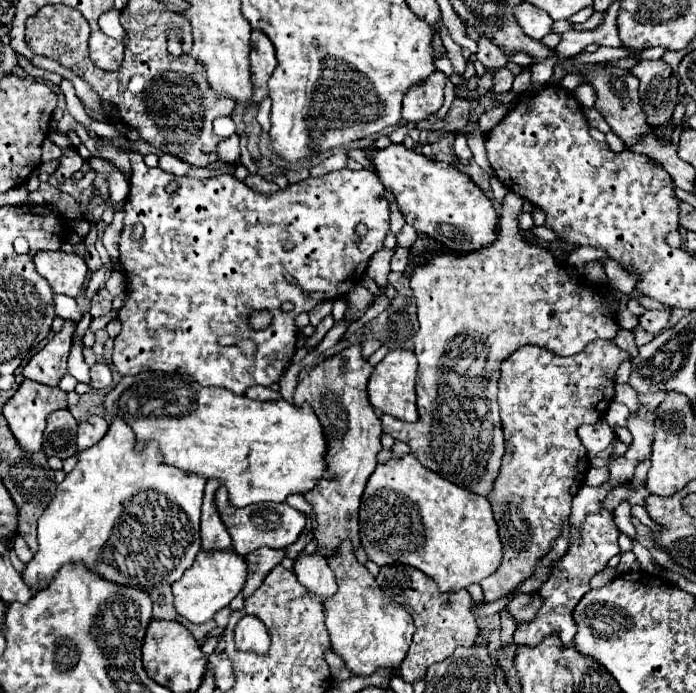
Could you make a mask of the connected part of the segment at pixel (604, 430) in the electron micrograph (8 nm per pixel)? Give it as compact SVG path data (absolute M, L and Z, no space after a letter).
M598 419L594 425L580 425L580 441L588 449L588 455L594 457L600 451L604 451L614 441L614 429L604 423L604 419Z

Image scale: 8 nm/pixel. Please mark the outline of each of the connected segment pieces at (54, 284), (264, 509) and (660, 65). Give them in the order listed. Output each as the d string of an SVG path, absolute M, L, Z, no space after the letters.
M38 251L34 255L36 271L50 283L54 293L76 297L86 281L88 267L76 253L64 251Z
M220 487L214 495L214 503L216 509L220 513L220 519L224 523L224 527L228 529L230 537L232 537L232 551L236 551L238 555L248 555L260 547L272 547L272 549L284 549L292 543L296 543L298 535L302 533L304 525L306 525L306 517L304 513L292 509L286 503L252 503L250 507L242 507L236 509L230 505L228 501L228 493L224 487Z
M638 61L630 69L640 79L640 103L644 107L648 125L652 129L672 119L674 107L678 105L678 79L670 65L664 61Z

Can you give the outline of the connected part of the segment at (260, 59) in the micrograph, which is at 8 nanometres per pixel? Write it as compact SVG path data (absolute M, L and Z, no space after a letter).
M252 31L252 51L250 51L250 67L252 67L252 83L254 83L254 103L260 103L268 95L268 79L276 69L276 55L272 41L262 31Z

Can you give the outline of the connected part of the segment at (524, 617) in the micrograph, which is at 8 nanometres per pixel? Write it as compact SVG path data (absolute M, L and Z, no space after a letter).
M520 593L520 595L514 595L504 609L514 617L516 623L528 623L534 619L536 611L540 609L540 603L544 603L544 599L540 599L540 595Z

